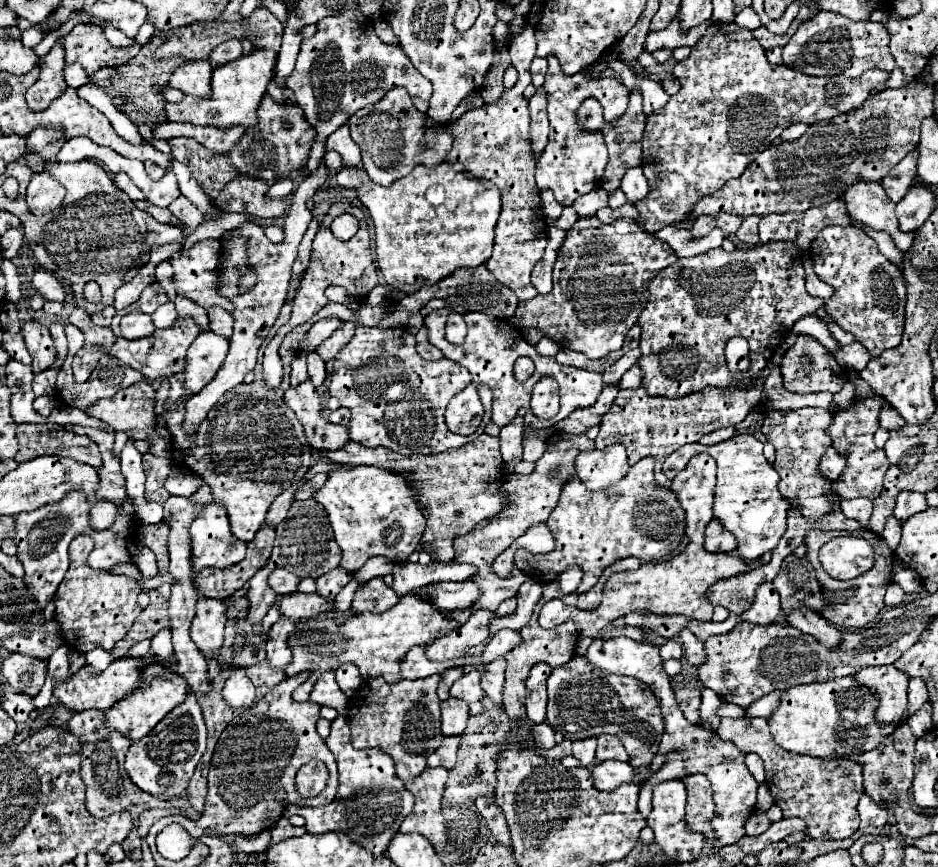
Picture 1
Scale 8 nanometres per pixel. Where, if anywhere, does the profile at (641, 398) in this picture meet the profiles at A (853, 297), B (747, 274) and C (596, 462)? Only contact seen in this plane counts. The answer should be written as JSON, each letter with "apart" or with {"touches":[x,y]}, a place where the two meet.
{"A":"apart","B":{"touches":[727,368]},"C":{"touches":[624,449]}}

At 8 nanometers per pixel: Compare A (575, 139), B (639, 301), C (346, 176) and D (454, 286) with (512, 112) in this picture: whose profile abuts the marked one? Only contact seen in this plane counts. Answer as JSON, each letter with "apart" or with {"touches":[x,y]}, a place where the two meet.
{"A":{"touches":[534,177]},"B":{"touches":[529,299]},"C":{"touches":[499,196]},"D":{"touches":[504,285]}}

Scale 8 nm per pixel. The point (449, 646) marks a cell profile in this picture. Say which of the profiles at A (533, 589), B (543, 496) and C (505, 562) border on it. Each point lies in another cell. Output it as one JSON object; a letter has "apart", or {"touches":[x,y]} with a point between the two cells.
{"A":{"touches":[489,627]},"B":{"touches":[486,609]},"C":"apart"}

